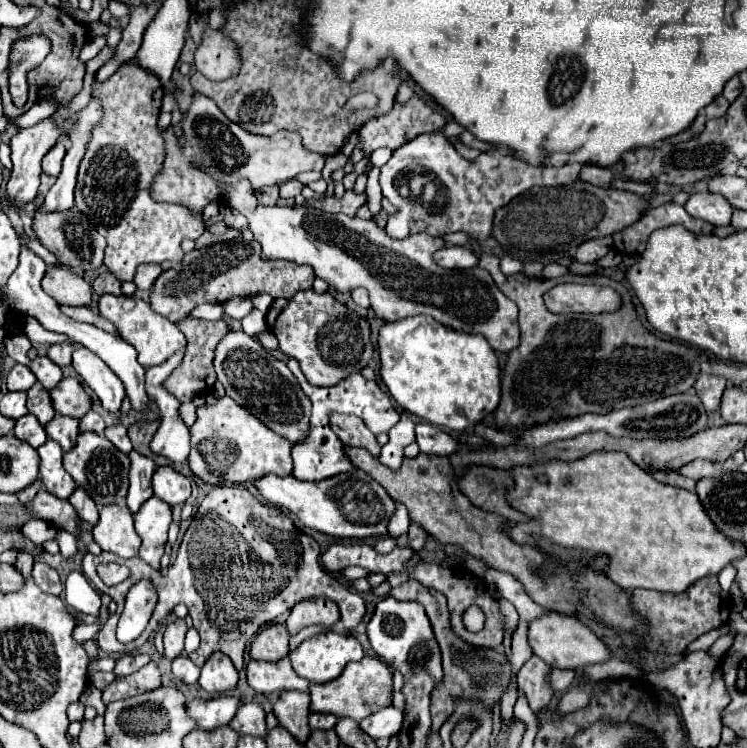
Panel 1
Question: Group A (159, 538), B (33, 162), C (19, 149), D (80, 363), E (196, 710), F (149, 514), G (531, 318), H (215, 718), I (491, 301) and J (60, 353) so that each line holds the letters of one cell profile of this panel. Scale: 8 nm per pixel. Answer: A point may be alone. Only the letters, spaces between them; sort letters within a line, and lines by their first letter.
A F
B C
D
E H
G
I
J

